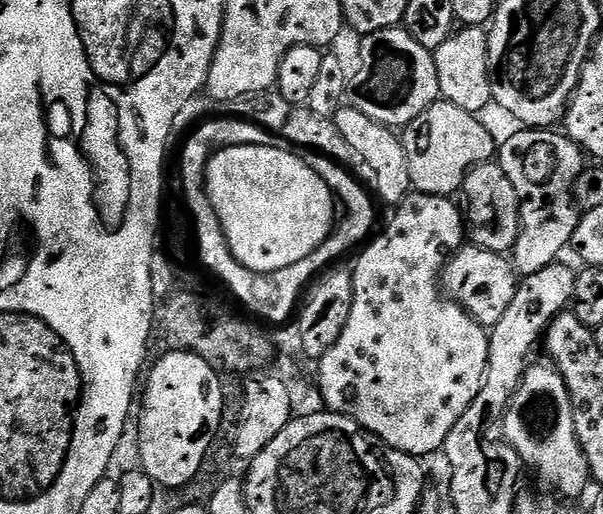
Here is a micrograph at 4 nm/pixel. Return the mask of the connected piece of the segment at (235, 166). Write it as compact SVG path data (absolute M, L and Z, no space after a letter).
M278 144L274 145L242 145L241 147L229 147L223 149L220 153L214 153L207 163L207 198L211 200L211 208L213 215L221 223L223 234L227 240L227 246L231 248L231 253L247 268L254 273L272 273L273 271L281 271L285 267L293 267L293 263L301 263L301 259L305 259L309 255L313 255L317 251L317 247L321 247L326 243L327 238L331 235L331 230L337 221L337 201L333 196L333 189L330 184L323 182L323 177L315 169L310 169L301 158L298 152L292 151L290 148L279 149Z

